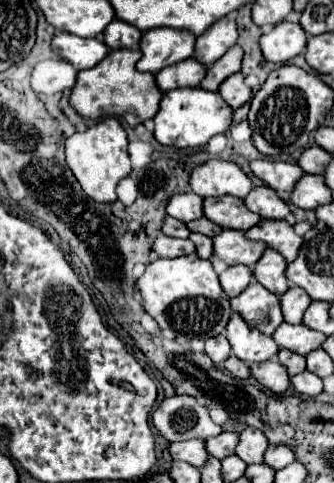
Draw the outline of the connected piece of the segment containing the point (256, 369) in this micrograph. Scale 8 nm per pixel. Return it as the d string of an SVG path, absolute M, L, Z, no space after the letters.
M269 359L265 363L253 363L251 367L251 375L267 389L271 389L273 393L281 395L287 391L289 387L289 375L287 369L277 361L277 359Z

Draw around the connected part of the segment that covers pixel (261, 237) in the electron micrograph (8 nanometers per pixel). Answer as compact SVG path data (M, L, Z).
M261 219L259 225L245 231L245 237L251 241L263 241L267 247L279 251L287 263L291 263L301 247L301 237L295 235L293 227L287 221L265 221Z

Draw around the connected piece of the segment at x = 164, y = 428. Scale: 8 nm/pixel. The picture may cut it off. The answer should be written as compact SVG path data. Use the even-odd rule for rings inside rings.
M173 395L163 399L151 419L155 429L167 441L209 439L223 431L211 421L207 407L199 405L189 395Z

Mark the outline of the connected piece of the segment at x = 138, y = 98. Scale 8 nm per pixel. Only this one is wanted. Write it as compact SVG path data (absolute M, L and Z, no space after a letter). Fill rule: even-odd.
M115 49L93 69L79 71L77 85L73 87L73 93L69 97L77 113L89 119L97 119L97 117L103 119L109 115L117 115L117 117L123 117L131 127L137 127L139 123L153 119L159 109L159 101L163 93L157 87L153 73L137 71L135 63L139 59L141 59L141 51Z

